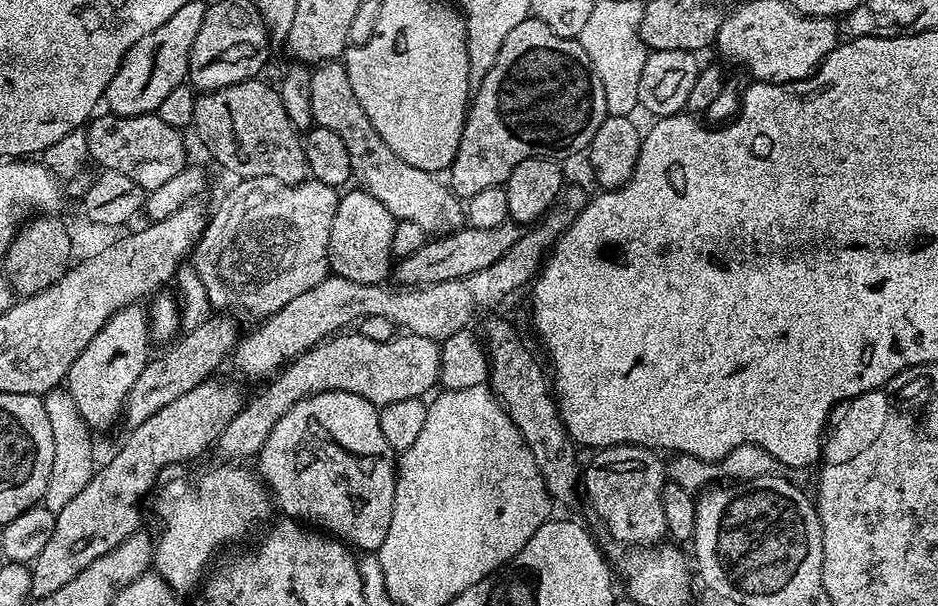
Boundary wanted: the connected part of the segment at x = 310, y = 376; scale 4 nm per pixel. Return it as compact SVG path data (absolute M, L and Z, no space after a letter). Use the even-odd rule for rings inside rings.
M336 334L320 341L287 366L279 369L274 378L267 381L268 388L262 389L253 400L251 397L240 412L234 414L234 418L230 418L230 426L222 430L214 445L214 452L220 455L221 461L244 462L247 461L244 460L247 456L255 457L270 434L270 430L278 422L278 418L282 418L282 414L286 414L290 406L294 406L299 400L305 400L313 392L349 392L366 398L366 402L383 406L427 397L433 391L431 388L437 387L440 378L440 346L437 341L411 334L396 334L386 342L374 342L374 338L366 338L359 334L344 335L346 334Z

